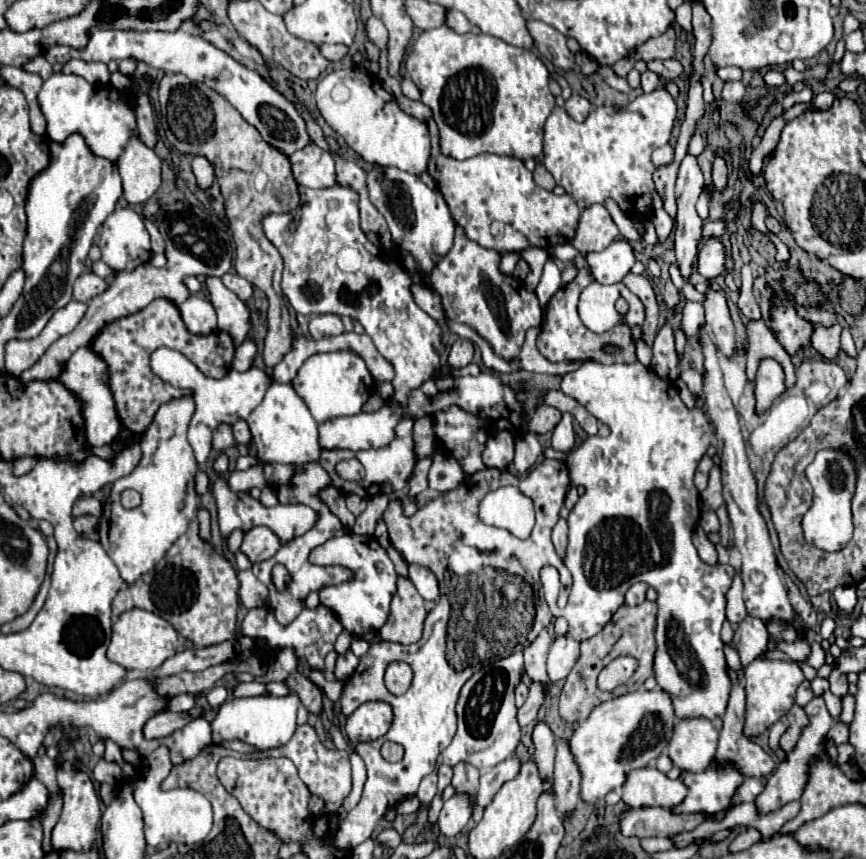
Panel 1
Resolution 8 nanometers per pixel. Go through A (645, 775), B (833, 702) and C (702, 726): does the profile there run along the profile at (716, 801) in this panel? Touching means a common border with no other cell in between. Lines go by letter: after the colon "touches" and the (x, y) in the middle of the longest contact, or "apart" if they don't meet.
A: touches (685, 796)
B: apart
C: touches (698, 772)

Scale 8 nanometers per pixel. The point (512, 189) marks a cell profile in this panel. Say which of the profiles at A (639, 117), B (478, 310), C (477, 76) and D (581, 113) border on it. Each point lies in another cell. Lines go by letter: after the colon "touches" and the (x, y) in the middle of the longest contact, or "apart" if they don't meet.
A: touches (574, 200)
B: touches (476, 240)
C: touches (471, 156)
D: apart

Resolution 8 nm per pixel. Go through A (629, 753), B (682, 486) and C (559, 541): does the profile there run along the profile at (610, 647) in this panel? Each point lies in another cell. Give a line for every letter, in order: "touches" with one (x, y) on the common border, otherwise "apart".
A: touches (609, 700)
B: touches (655, 637)
C: apart

